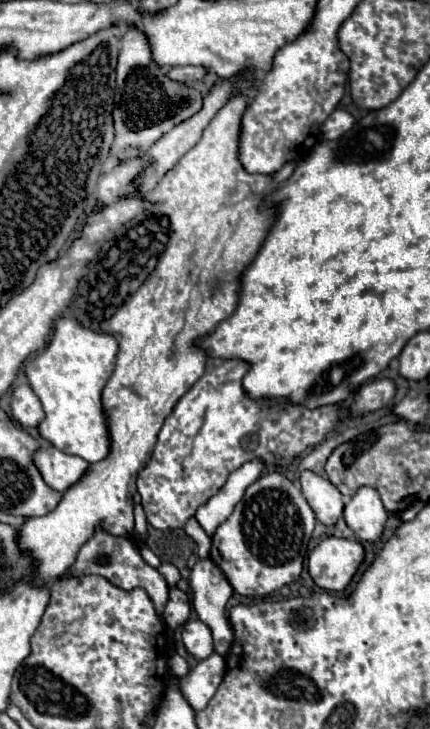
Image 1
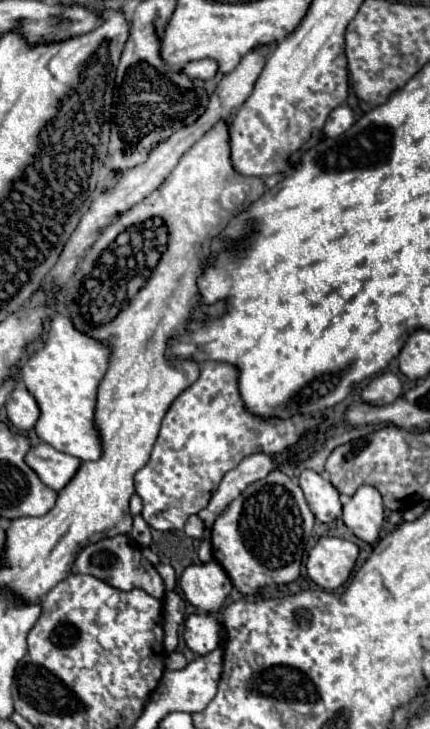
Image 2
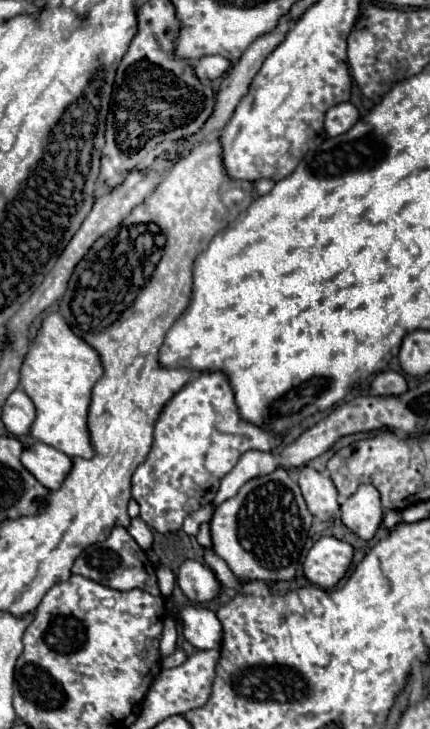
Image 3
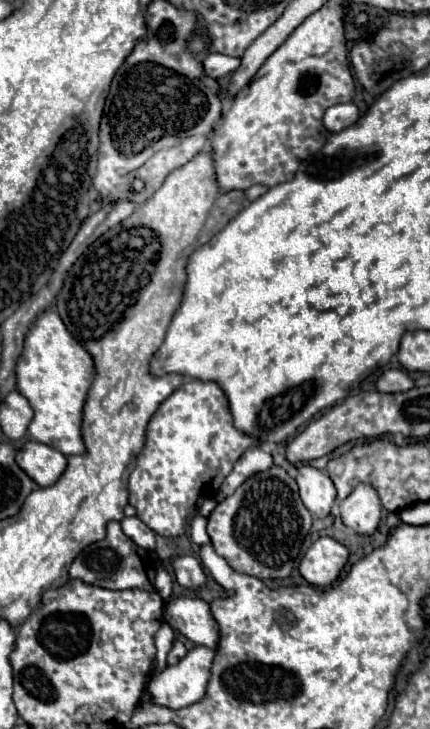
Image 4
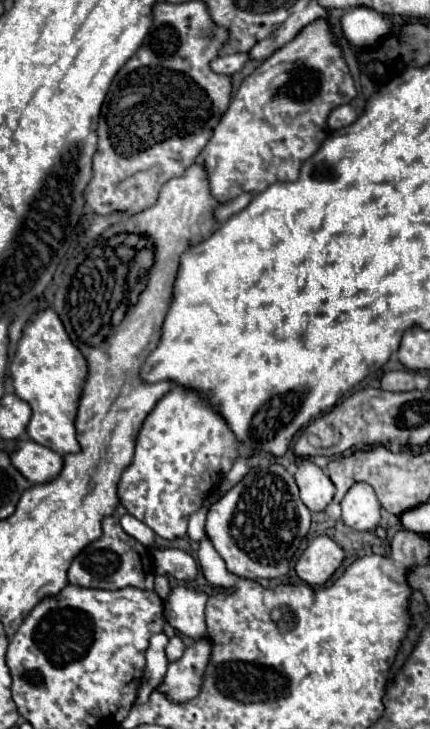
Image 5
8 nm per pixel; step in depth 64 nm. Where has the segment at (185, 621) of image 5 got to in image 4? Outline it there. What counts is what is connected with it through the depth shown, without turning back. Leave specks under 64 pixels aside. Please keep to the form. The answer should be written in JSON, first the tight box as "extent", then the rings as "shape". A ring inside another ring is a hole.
{"extent":[164,596,218,646],"shape":[[[172,596],[164,606],[164,620],[188,640],[200,646],[218,644],[218,626],[206,600],[196,596]]]}

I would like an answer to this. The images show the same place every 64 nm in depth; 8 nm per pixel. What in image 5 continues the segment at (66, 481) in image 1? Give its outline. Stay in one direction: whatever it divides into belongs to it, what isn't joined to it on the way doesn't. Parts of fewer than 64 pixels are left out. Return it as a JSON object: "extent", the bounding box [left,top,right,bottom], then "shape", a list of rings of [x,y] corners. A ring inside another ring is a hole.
{"extent":[10,440,62,484],"shape":[[[18,440],[10,460],[30,484],[44,484],[48,478],[56,478],[62,466],[60,454],[36,444],[34,440]]]}

